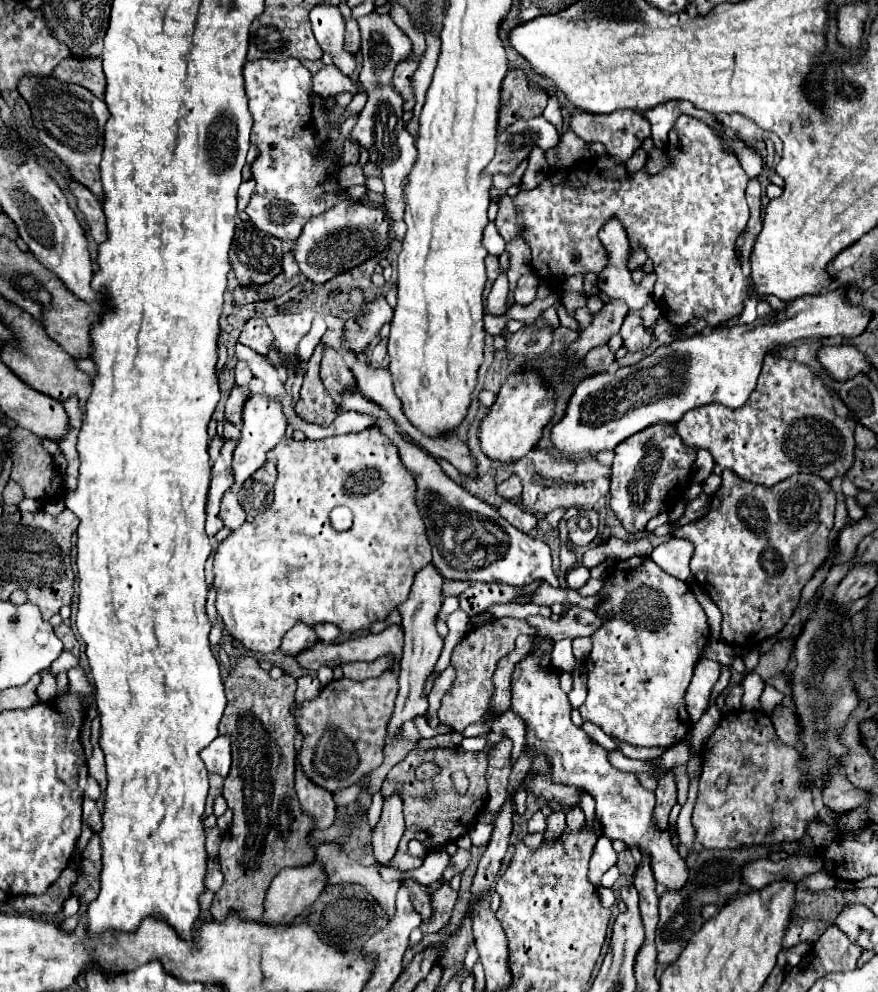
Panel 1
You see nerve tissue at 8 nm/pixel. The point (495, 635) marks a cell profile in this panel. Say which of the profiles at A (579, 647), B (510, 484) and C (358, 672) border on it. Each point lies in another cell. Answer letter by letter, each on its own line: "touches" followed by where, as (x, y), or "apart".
A: apart
B: apart
C: apart

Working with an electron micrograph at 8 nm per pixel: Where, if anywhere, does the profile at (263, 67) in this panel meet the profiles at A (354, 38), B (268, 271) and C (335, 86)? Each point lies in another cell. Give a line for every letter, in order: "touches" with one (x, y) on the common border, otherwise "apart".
A: apart
B: touches (266, 233)
C: touches (314, 90)

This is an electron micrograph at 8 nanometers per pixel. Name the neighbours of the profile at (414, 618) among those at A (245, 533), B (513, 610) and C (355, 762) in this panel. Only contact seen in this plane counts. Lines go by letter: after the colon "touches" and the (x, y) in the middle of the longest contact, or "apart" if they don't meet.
A: touches (412, 583)
B: apart
C: touches (394, 705)

